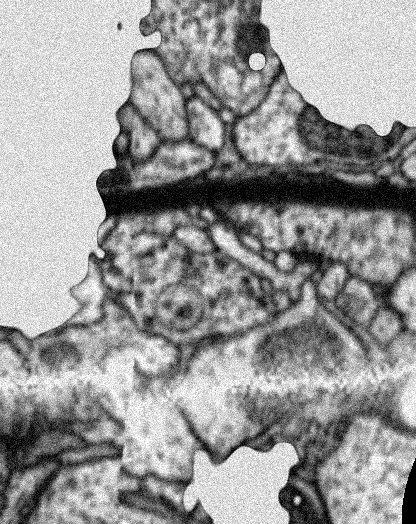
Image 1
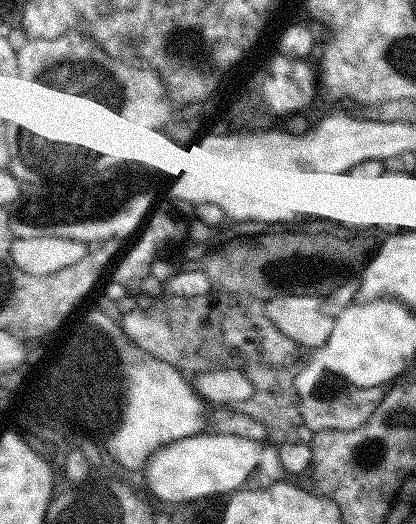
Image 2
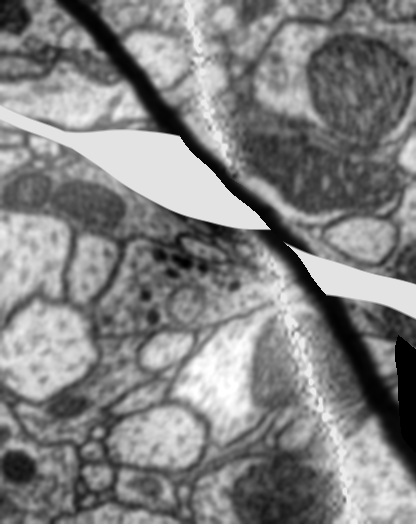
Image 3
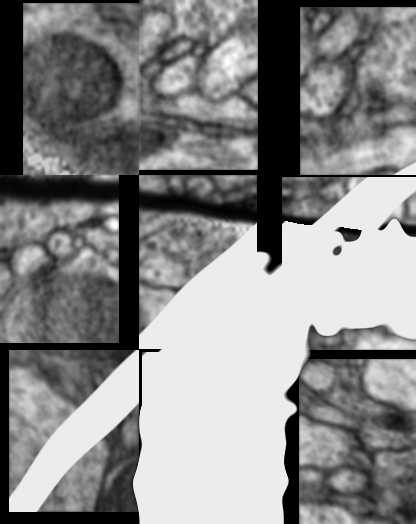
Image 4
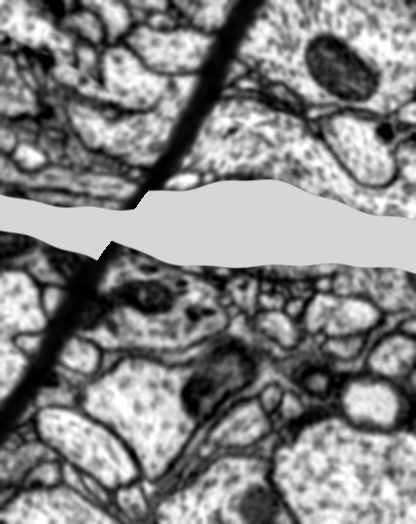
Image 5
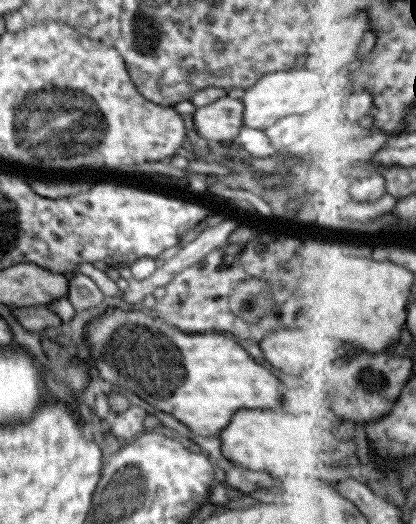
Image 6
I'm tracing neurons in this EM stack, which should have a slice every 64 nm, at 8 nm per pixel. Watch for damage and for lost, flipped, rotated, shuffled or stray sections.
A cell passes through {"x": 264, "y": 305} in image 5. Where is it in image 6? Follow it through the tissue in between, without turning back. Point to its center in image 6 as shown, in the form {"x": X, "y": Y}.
{"x": 109, "y": 288}

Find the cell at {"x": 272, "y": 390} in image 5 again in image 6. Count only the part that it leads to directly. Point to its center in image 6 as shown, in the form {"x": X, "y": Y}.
{"x": 118, "y": 402}

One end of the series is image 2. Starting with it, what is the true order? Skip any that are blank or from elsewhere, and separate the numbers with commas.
2, 3, 4, 1, 6, 5

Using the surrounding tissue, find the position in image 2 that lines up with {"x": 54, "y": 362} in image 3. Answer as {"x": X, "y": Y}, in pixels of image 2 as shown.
{"x": 356, "y": 346}

